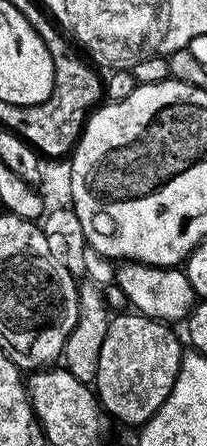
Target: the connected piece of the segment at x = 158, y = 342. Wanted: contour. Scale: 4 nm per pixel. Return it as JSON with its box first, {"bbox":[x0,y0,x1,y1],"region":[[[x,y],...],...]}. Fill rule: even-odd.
{"bbox":[92,313,184,428],"region":[[[115,313],[109,319],[92,386],[102,409],[115,423],[141,428],[160,412],[164,400],[168,400],[182,367],[184,347],[174,335],[173,325],[159,322],[147,314],[126,313]]]}

